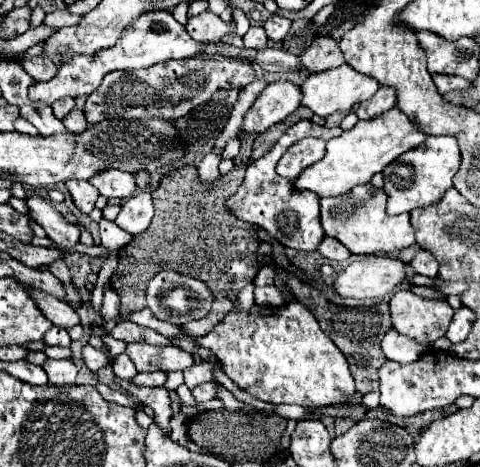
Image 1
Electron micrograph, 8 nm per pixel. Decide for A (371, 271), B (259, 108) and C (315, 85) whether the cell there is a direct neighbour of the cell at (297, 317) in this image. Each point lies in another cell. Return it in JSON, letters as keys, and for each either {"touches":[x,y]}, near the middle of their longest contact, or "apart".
{"A":"apart","B":"apart","C":"apart"}

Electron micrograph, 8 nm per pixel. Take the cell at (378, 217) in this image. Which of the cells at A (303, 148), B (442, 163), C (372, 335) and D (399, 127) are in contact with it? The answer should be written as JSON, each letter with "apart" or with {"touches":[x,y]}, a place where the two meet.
{"A":"apart","B":{"touches":[385,206]},"C":"apart","D":{"touches":[346,192]}}

